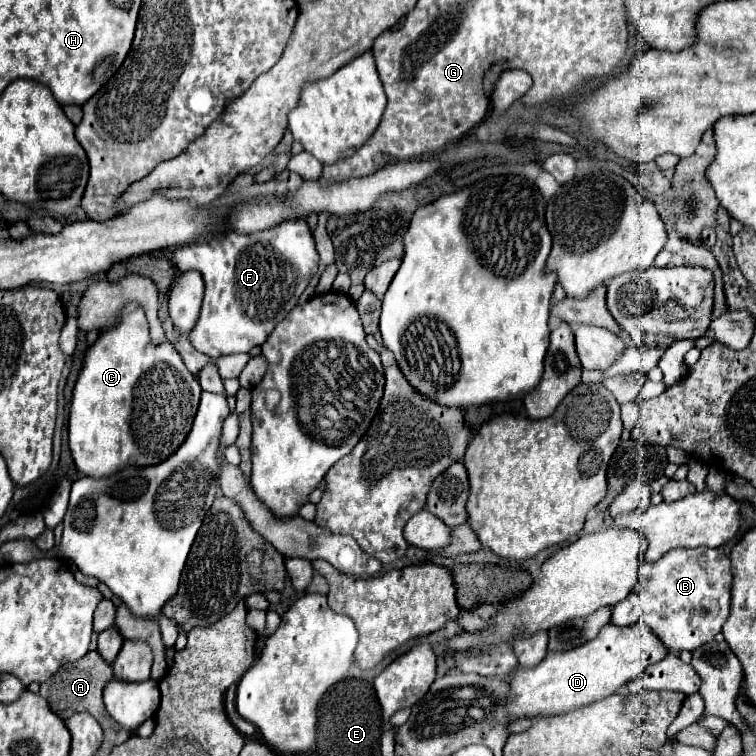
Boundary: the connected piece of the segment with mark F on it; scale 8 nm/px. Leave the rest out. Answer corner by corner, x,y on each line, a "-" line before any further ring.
285,221
285,225
277,225
261,233
237,235
233,231
227,231
209,241
183,245
175,249
173,261
181,273
199,271
205,281
205,299
201,307
201,317
193,333
187,335
187,339
197,351
205,353
207,357
215,361
231,353
249,353
253,347
265,343
265,339
271,335
275,325
283,321
289,315
289,311
297,305
309,279
317,271
319,255
315,251
315,241
313,241
313,235
307,223
305,221

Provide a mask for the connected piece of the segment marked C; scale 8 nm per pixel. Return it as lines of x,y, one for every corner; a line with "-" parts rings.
129,305
129,309
125,309
125,321
121,321
117,329
101,333
89,347
73,389
69,411
69,447
77,471
87,477
109,477
131,465
151,467
169,459
185,443
191,431
199,397
199,381
185,369
173,345
153,345
143,309
139,305

